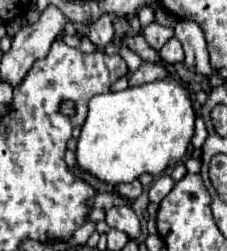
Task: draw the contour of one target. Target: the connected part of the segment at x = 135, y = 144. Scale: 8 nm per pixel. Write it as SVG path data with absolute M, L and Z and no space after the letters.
M176 78L154 80L142 86L130 86L122 92L108 92L94 96L88 104L88 118L78 138L78 148L76 148L78 164L96 178L114 186L120 182L132 182L146 172L156 176L164 172L168 166L176 166L180 158L186 154L188 144L194 136L194 120L196 120L196 110L190 92Z

